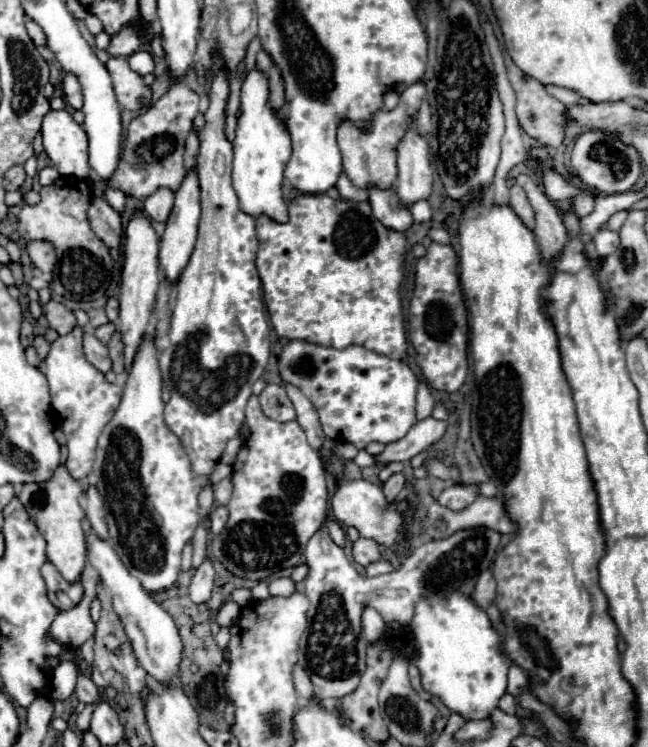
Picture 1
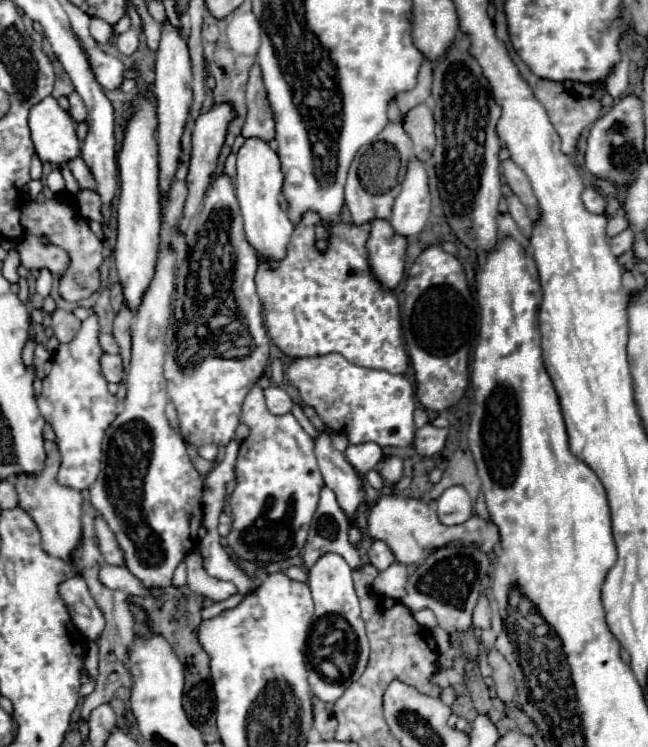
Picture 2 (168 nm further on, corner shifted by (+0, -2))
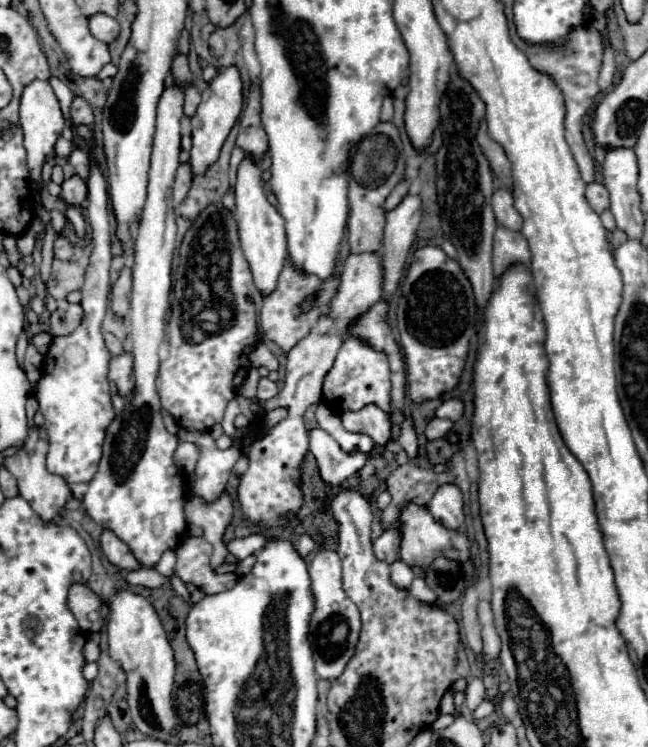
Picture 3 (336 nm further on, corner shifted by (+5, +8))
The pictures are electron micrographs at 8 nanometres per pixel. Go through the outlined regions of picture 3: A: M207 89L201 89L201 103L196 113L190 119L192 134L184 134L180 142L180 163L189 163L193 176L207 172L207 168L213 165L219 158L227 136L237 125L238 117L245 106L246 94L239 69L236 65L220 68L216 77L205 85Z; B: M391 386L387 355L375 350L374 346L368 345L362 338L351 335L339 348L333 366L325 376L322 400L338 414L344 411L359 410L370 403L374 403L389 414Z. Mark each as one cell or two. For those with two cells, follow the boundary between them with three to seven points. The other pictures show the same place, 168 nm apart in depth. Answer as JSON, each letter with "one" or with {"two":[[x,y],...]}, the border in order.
{"A":{"two":[[192,134],[191,148],[188,162]]},"B":"one"}

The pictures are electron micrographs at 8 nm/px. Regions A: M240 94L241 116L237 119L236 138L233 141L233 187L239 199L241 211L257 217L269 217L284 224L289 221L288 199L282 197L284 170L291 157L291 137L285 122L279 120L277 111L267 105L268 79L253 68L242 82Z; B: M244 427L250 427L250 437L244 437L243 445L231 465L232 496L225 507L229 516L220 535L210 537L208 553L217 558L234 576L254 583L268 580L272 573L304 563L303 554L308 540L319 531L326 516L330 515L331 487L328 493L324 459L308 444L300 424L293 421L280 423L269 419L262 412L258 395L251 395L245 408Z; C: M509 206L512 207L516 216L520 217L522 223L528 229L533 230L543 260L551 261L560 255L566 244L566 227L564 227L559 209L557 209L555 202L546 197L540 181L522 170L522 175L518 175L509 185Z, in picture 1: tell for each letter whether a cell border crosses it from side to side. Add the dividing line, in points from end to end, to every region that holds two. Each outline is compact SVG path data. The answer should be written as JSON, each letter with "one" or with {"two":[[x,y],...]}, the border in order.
{"A":"one","B":"one","C":{"two":[[512,182],[516,183],[523,190],[534,213],[533,230]]}}

